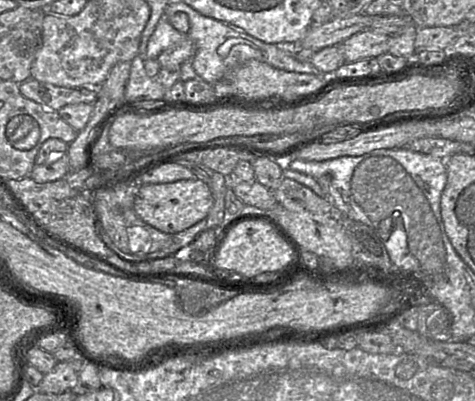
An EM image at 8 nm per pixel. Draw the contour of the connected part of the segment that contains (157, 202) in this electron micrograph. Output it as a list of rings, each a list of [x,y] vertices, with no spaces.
[[[187,179],[143,185],[135,196],[134,210],[150,226],[165,233],[175,233],[203,220],[208,215],[213,203],[212,192],[205,182],[199,179]]]

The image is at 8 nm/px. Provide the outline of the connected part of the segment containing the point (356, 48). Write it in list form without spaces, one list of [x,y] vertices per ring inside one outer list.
[[[361,31],[344,40],[341,44],[346,62],[377,58],[388,53],[390,36],[373,31]]]

